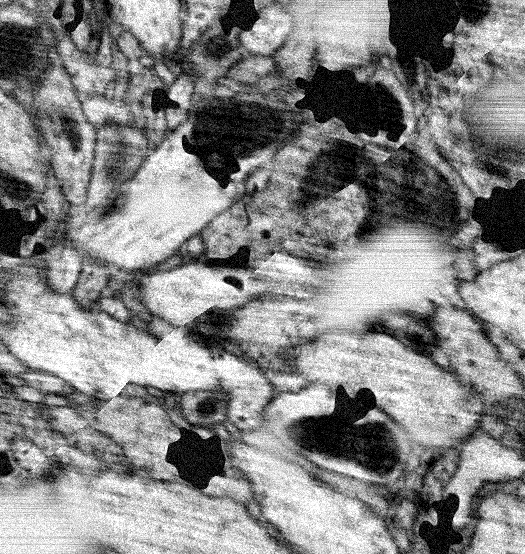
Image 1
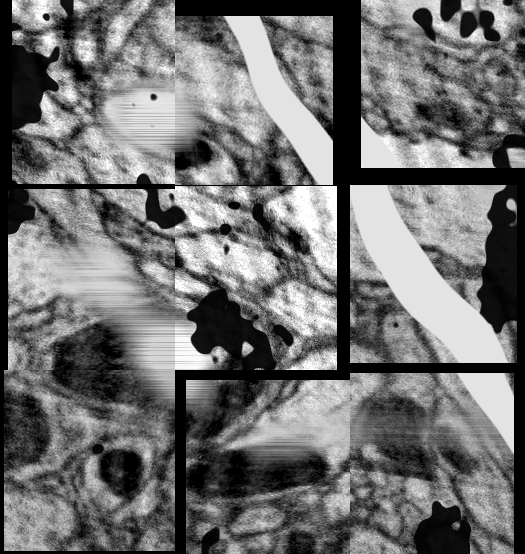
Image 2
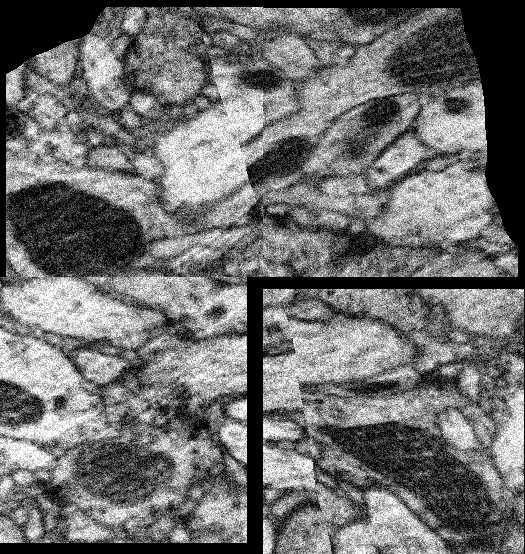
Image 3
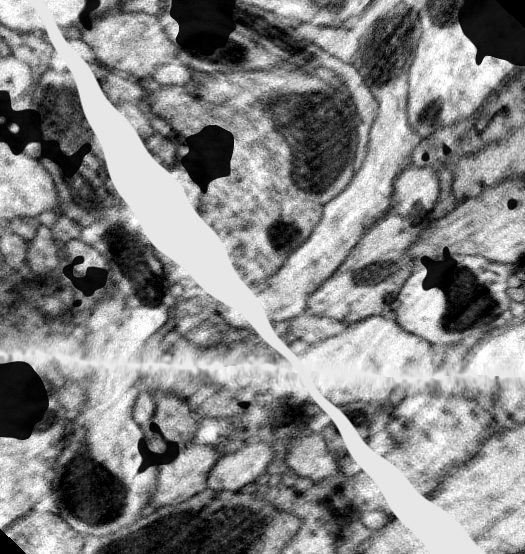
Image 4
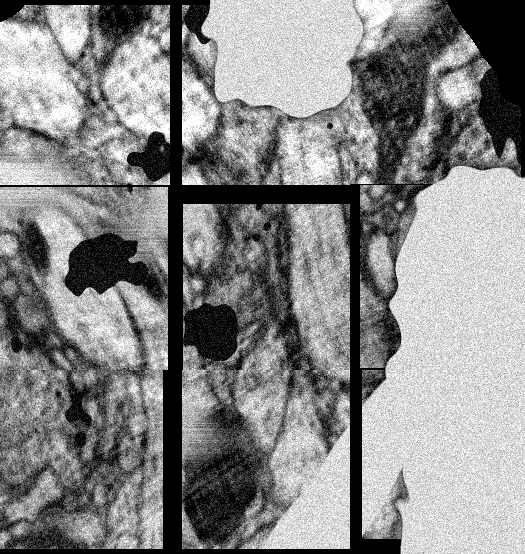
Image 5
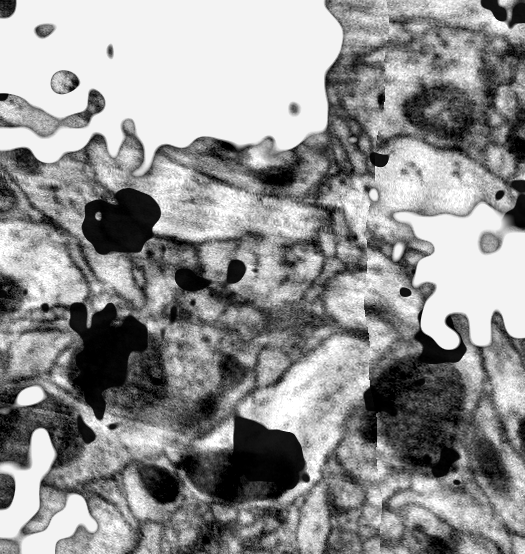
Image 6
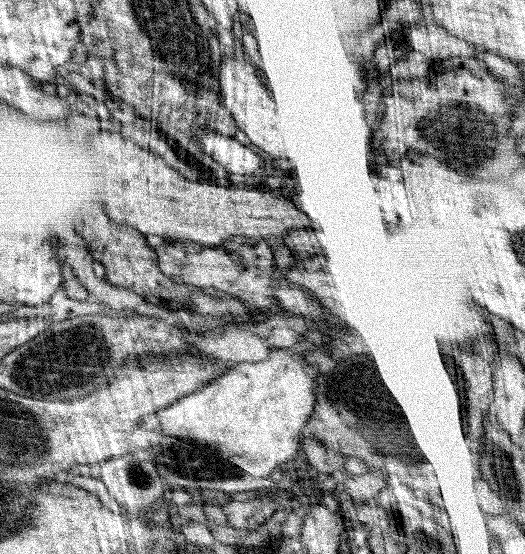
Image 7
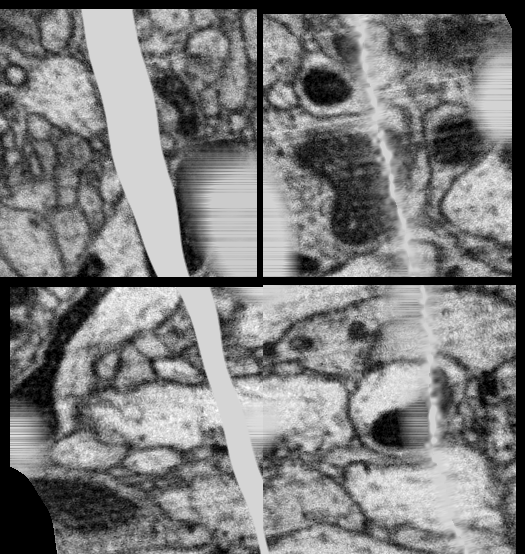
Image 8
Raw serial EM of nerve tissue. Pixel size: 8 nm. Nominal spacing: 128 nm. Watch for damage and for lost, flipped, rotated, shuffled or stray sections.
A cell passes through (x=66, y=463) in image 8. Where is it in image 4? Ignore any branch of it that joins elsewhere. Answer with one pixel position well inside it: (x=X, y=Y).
(x=181, y=475)

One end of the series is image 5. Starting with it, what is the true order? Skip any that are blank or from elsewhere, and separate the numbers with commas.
5, 3, 7, 6, 2, 1, 8, 4

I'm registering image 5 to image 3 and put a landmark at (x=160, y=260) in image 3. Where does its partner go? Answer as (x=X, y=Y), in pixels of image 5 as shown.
(x=231, y=388)

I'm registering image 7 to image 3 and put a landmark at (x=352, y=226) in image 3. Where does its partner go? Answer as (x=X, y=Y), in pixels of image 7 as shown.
(x=103, y=273)

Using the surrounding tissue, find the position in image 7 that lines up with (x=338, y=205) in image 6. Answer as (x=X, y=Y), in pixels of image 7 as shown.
(x=272, y=192)

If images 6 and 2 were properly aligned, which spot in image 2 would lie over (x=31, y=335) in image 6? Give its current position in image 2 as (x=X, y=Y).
(x=15, y=332)

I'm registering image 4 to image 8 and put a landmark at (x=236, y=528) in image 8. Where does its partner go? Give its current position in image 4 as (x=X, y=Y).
(x=341, y=501)

